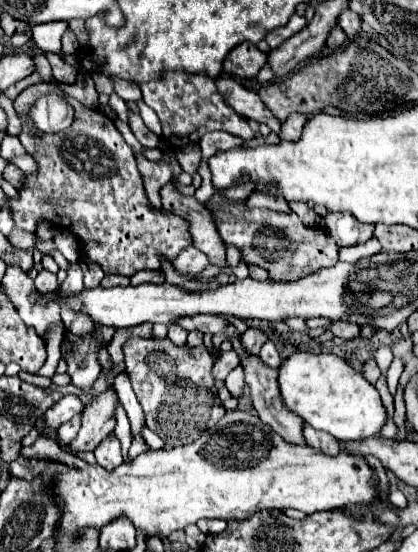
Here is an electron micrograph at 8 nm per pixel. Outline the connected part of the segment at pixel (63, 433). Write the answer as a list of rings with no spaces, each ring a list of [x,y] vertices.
[[[72,418],[68,424],[62,424],[60,430],[58,430],[58,436],[64,444],[68,444],[70,440],[74,440],[74,436],[78,434],[78,428],[80,428],[80,418]]]

